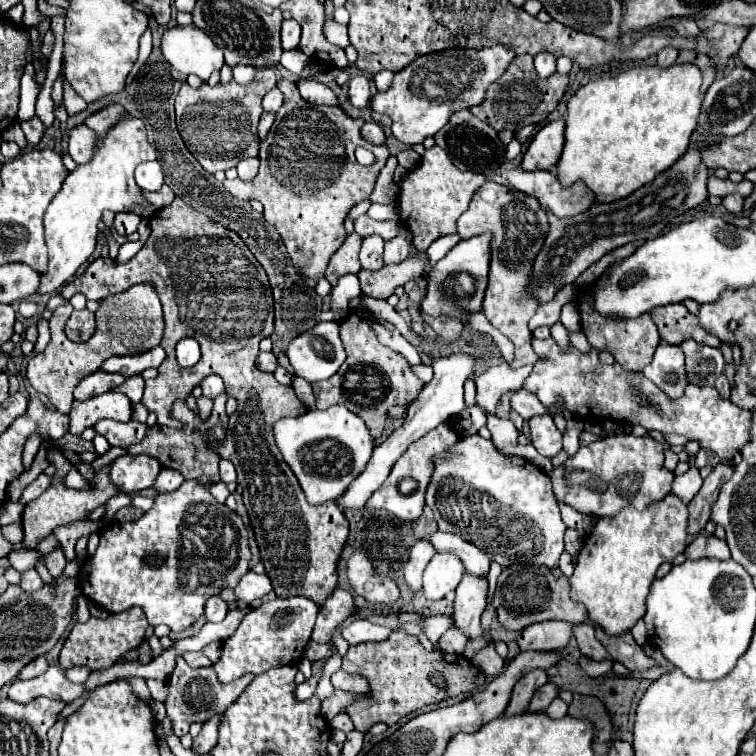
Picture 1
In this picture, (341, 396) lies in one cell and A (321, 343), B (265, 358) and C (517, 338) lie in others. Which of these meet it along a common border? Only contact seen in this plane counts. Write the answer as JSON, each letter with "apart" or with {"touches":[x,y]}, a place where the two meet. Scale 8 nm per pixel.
{"A":{"touches":[343,361]},"B":"apart","C":"apart"}

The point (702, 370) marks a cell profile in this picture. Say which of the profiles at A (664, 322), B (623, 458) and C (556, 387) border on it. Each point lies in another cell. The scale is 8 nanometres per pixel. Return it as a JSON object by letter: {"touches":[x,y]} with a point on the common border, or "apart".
{"A":{"touches":[700,342]},"B":"apart","C":{"touches":[701,385]}}

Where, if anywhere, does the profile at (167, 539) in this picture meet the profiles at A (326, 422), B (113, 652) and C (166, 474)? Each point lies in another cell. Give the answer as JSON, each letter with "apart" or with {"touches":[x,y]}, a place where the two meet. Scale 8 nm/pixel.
{"A":"apart","B":{"touches":[134,606]},"C":{"touches":[174,490]}}

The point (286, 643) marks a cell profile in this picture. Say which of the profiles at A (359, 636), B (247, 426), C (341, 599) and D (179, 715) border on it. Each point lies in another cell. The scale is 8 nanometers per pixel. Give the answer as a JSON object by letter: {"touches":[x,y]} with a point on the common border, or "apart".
{"A":"apart","B":{"touches":[301,596]},"C":{"touches":[314,622]},"D":{"touches":[232,680]}}

